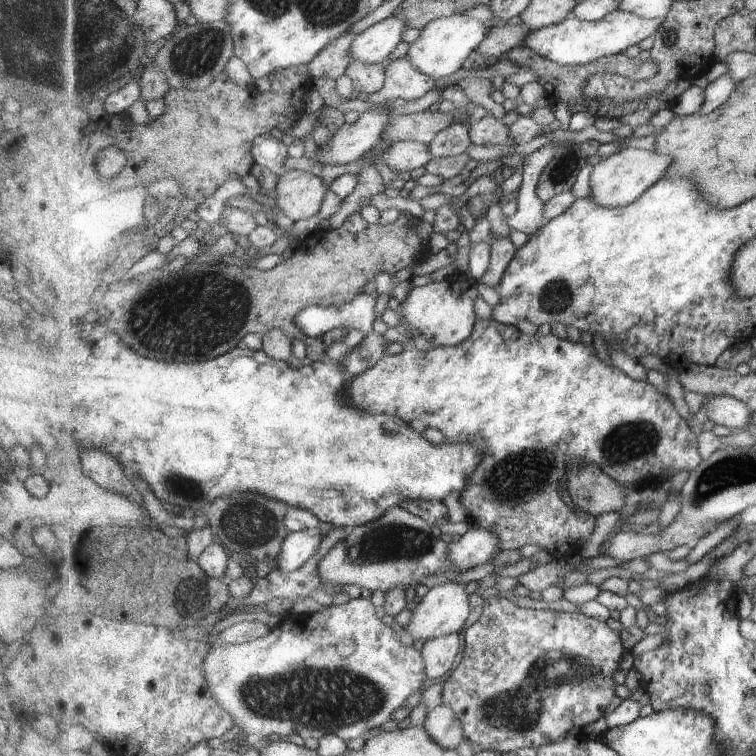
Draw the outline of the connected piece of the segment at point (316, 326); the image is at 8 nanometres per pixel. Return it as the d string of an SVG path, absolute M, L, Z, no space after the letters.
M362 292L356 300L344 306L314 306L296 316L296 324L310 337L324 337L336 328L356 328L369 335L378 318L376 299L379 293Z

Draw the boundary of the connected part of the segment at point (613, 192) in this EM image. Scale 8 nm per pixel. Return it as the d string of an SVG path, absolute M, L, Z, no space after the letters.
M629 148L611 157L595 160L590 178L591 196L600 206L627 207L636 202L649 188L666 178L674 157L658 151Z

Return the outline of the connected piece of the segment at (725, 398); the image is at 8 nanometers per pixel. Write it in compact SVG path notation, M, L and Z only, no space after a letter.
M716 395L703 404L708 409L710 425L721 425L730 430L749 426L749 417L754 410L742 400L729 395Z

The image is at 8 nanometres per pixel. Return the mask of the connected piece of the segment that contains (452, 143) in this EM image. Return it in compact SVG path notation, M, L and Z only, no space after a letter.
M454 123L436 136L430 144L430 150L434 158L456 156L467 152L472 144L474 142L470 138L470 128L466 124Z

